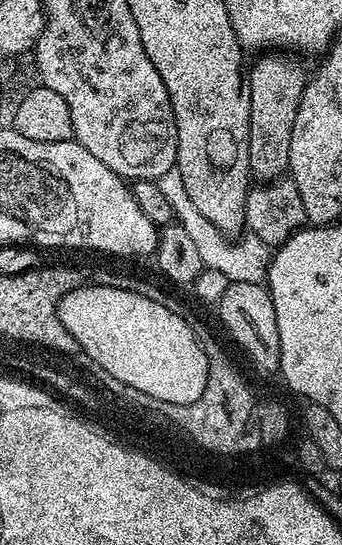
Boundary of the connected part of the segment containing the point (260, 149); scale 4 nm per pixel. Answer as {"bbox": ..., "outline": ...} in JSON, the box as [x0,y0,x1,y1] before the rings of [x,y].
{"bbox":[247,52,307,183],"outline":[[[265,52],[247,74],[249,96],[249,173],[258,183],[269,183],[288,171],[291,156],[291,128],[299,108],[301,93],[305,91],[307,70],[301,67],[302,59],[289,52]]]}

